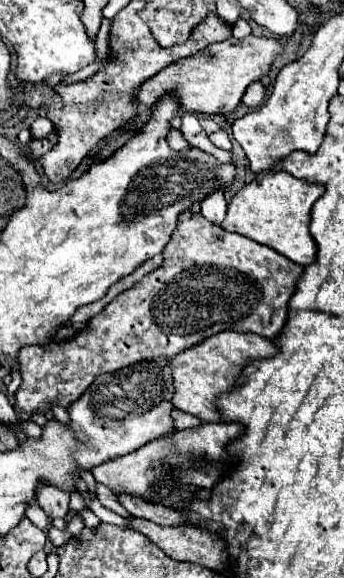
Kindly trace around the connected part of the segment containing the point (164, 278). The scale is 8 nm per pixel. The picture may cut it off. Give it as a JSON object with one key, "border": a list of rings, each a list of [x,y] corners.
{"border":[[[190,210],[180,214],[178,226],[164,248],[164,262],[158,270],[144,276],[130,290],[114,298],[100,314],[88,320],[86,328],[76,332],[70,340],[50,342],[44,346],[24,346],[18,354],[18,366],[22,372],[22,384],[16,392],[16,406],[24,414],[34,410],[46,412],[52,406],[68,408],[96,376],[106,372],[116,372],[134,362],[152,360],[152,358],[174,358],[182,350],[200,344],[202,340],[222,332],[252,332],[274,340],[286,324],[288,300],[296,290],[296,282],[304,272],[304,266],[288,260],[276,250],[262,246],[246,236],[224,232],[220,226],[208,222],[202,214],[194,216]]]}

